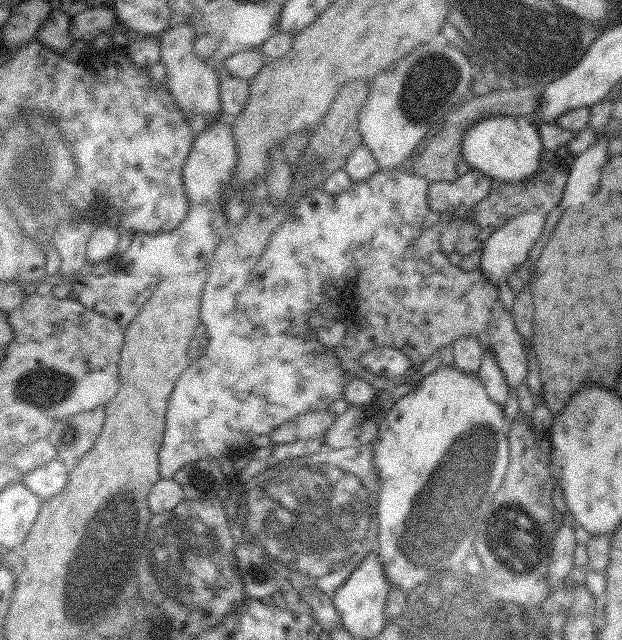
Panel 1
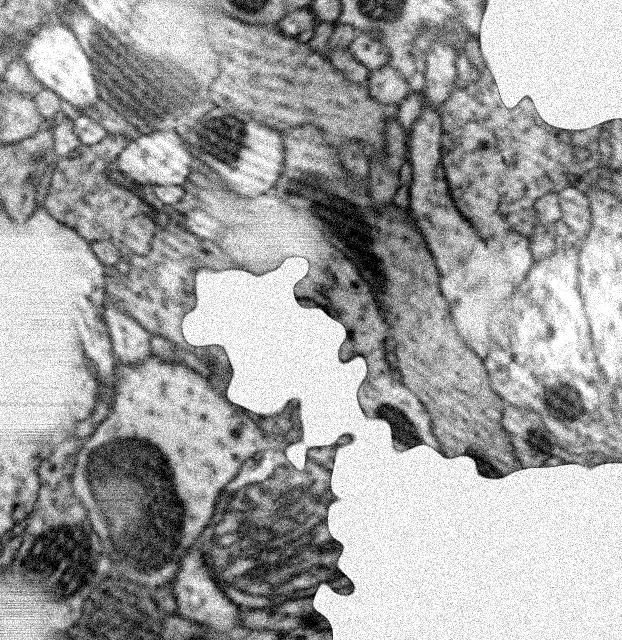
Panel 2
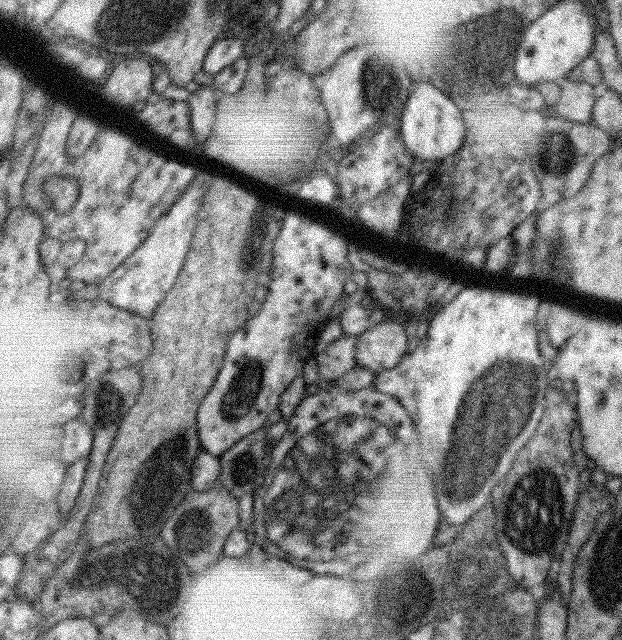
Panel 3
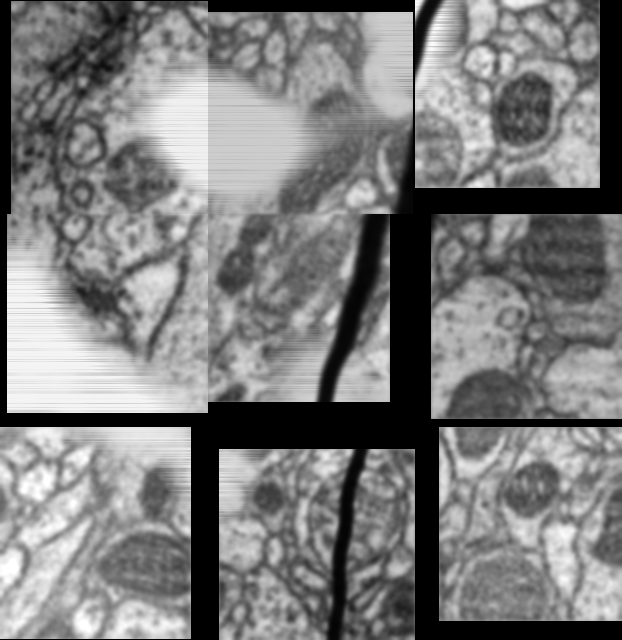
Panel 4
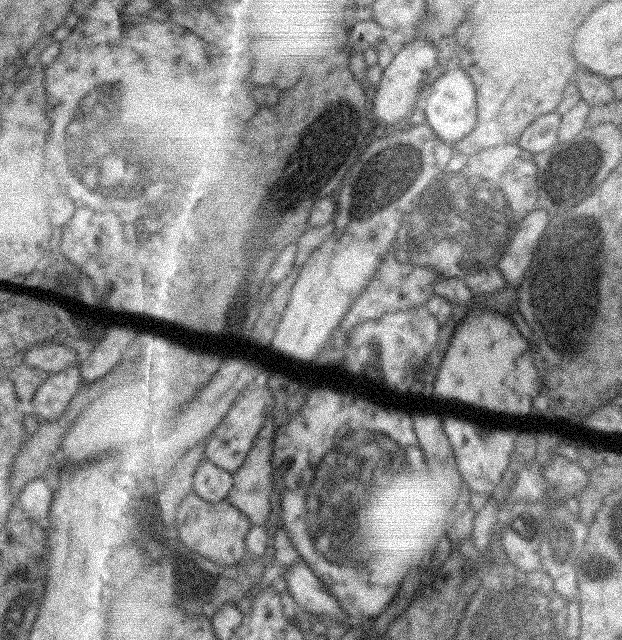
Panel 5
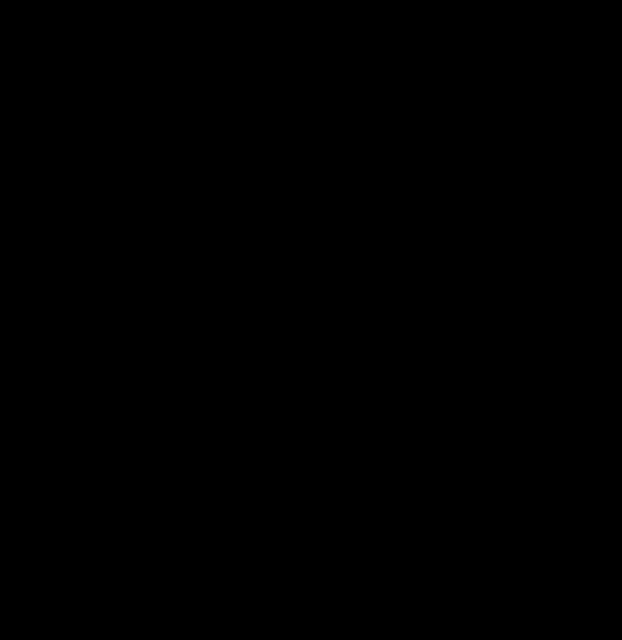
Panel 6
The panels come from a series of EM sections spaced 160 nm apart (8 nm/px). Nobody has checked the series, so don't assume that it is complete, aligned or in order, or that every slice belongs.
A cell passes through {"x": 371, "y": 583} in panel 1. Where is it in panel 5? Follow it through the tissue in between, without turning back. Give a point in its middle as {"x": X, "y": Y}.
{"x": 428, "y": 425}

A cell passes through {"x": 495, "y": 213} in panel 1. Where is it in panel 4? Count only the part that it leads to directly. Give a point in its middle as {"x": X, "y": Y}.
{"x": 452, "y": 94}

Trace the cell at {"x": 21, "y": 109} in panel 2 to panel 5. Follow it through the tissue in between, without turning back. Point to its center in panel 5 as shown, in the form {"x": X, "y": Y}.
{"x": 596, "y": 89}

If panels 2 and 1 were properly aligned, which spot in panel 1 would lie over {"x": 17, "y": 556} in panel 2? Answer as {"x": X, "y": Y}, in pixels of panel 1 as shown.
{"x": 547, "y": 521}

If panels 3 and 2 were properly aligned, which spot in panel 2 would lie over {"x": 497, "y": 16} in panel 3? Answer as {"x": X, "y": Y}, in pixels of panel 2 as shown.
{"x": 112, "y": 37}

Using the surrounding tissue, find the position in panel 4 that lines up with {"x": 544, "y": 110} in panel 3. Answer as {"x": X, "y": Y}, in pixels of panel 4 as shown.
{"x": 517, "y": 62}

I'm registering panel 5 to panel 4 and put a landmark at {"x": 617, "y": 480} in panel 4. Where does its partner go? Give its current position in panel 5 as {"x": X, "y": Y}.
{"x": 618, "y": 506}

